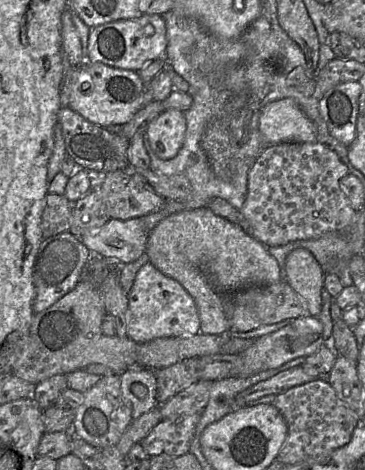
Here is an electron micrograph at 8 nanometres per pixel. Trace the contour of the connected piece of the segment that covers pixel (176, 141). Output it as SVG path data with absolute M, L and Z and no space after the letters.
M163 110L146 128L154 153L163 160L174 158L181 149L186 134L186 118L183 111Z

